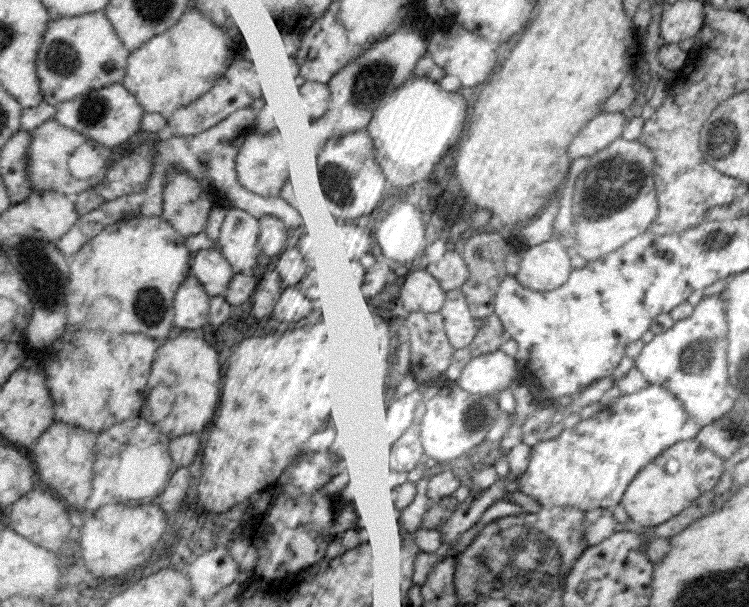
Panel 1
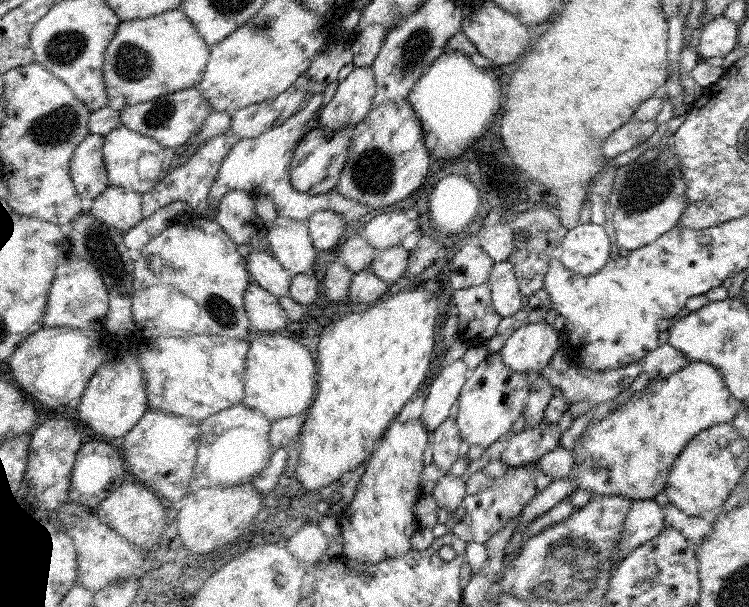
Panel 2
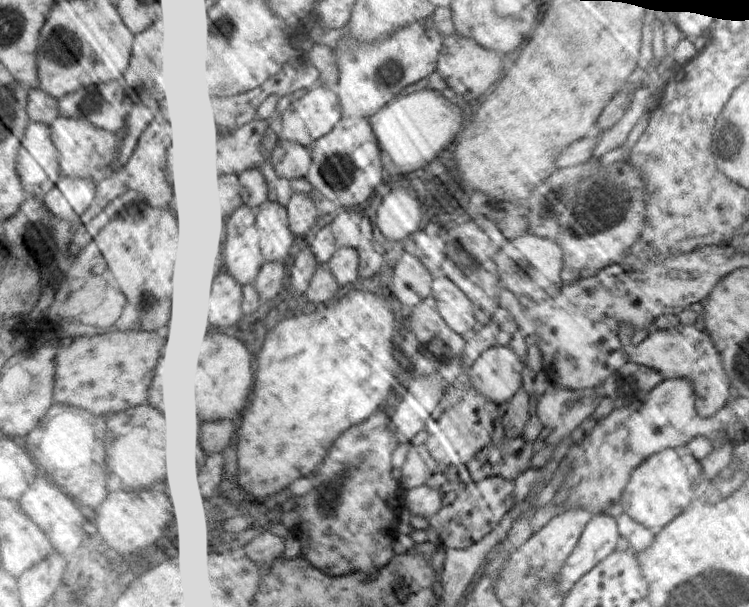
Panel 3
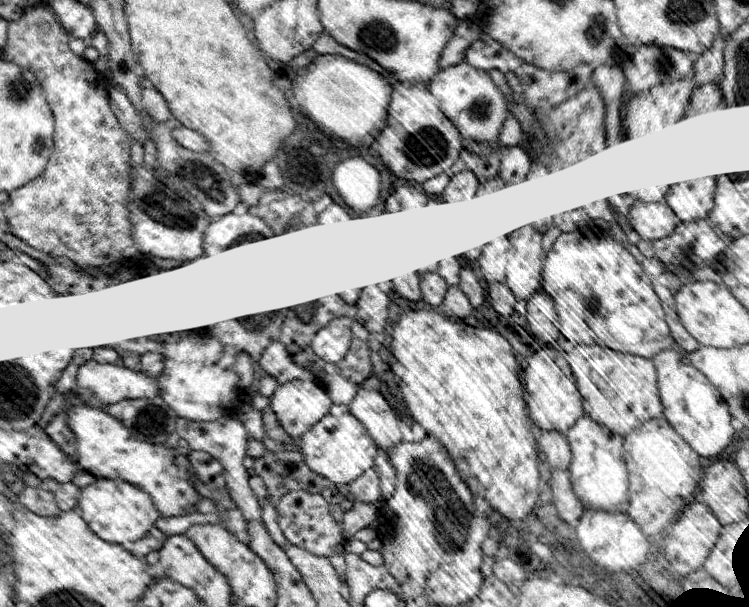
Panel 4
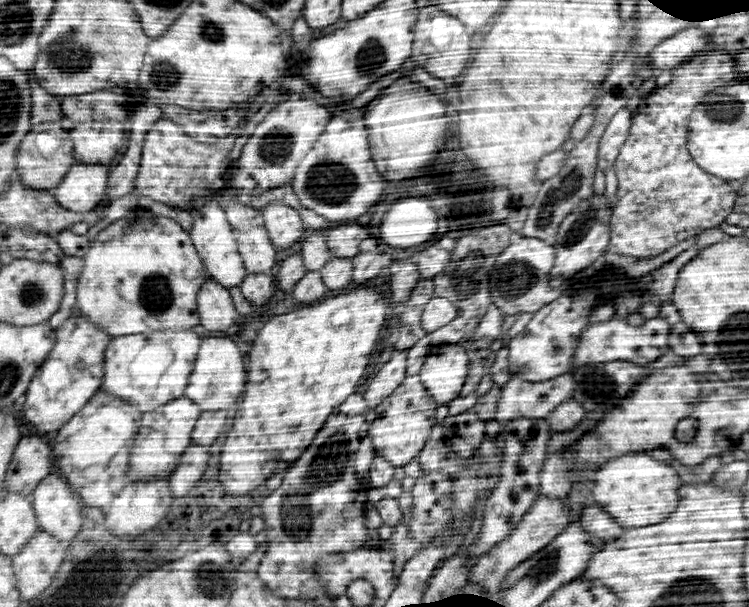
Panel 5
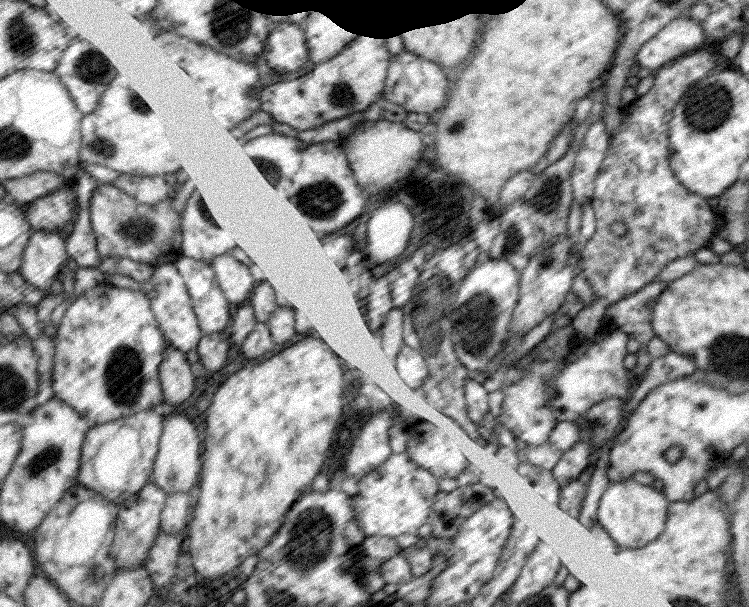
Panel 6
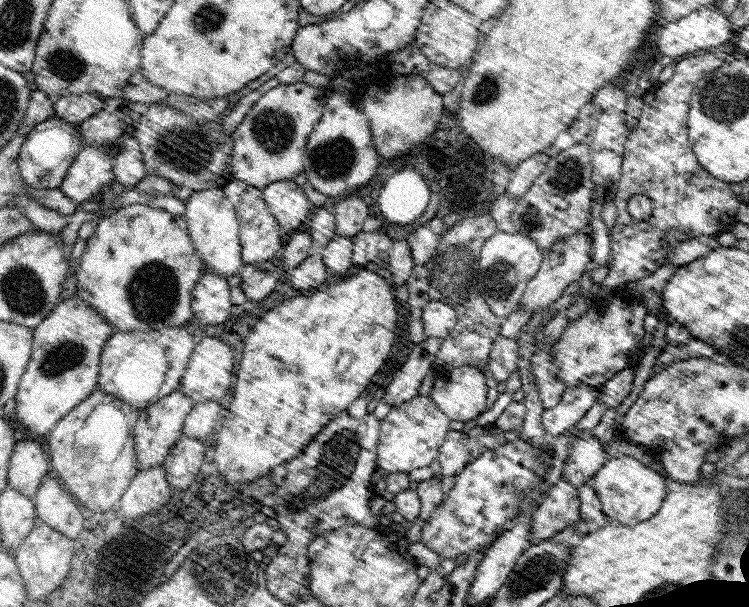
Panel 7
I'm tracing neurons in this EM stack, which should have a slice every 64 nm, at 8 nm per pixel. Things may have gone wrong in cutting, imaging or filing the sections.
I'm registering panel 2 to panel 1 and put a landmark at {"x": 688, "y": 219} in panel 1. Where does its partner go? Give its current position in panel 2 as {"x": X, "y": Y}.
{"x": 725, "y": 210}

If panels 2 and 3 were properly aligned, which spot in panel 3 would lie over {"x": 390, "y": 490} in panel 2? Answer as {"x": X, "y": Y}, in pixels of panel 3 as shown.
{"x": 353, "y": 500}

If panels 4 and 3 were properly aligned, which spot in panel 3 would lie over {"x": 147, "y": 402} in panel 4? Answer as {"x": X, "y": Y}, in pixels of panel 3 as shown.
{"x": 630, "y": 367}

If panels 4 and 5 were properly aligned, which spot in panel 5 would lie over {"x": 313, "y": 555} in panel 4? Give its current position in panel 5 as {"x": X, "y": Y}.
{"x": 425, "y": 546}

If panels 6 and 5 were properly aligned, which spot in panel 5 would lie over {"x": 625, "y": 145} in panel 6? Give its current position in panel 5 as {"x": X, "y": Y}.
{"x": 644, "y": 132}

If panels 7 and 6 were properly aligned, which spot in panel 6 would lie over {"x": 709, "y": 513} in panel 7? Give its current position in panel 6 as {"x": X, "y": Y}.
{"x": 707, "y": 529}

